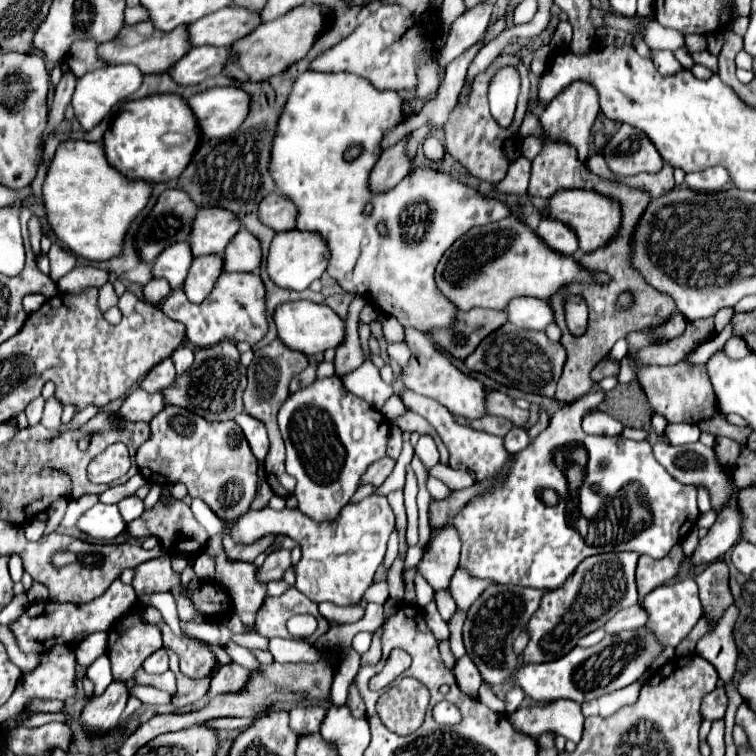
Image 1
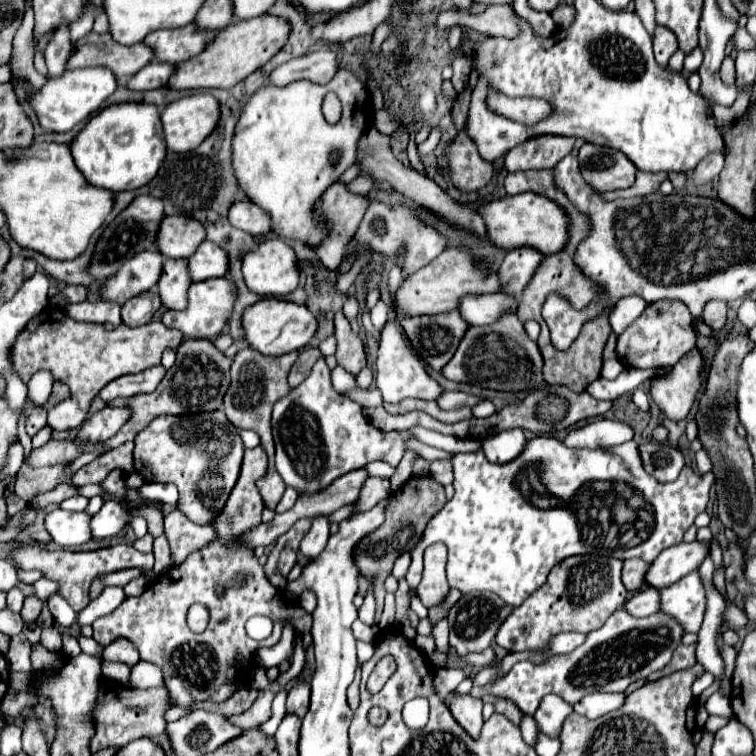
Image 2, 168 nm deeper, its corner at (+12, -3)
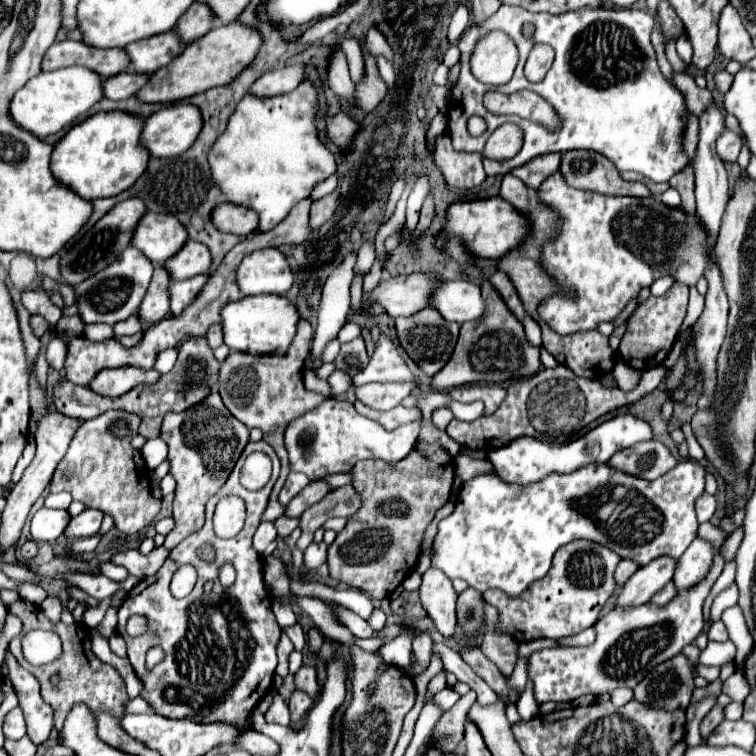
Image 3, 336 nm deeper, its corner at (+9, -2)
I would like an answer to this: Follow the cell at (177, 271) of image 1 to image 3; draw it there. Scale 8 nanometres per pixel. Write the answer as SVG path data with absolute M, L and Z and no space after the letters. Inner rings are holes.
M125 248L115 262L75 286L79 318L85 324L117 324L121 320L127 320L131 314L137 312L147 292L147 284L151 282L151 276L153 264L141 252L135 252L135 248Z

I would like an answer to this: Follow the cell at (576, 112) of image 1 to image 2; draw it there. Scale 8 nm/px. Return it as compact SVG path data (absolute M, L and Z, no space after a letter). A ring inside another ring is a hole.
M540 135L530 137L516 145L506 155L506 169L514 171L528 171L528 169L552 169L556 161L570 155L574 149L576 137L562 137L562 135Z

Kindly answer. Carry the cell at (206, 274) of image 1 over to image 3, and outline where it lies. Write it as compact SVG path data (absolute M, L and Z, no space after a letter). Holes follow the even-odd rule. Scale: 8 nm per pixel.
M155 266L155 274L151 278L147 294L137 310L137 316L141 322L155 324L169 314L169 300L167 300L169 284L171 284L171 278L167 276L167 272L163 272L161 266Z

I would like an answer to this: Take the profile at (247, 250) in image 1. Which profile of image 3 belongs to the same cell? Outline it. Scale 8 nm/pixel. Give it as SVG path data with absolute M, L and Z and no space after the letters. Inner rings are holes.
M187 240L181 250L163 262L171 280L187 280L197 274L207 274L209 270L209 252L207 246Z

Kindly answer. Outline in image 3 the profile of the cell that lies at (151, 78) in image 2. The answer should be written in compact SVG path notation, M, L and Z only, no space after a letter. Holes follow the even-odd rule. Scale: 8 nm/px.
M119 72L103 80L103 96L109 100L125 100L135 96L139 88L149 80L149 76L139 76L135 72Z

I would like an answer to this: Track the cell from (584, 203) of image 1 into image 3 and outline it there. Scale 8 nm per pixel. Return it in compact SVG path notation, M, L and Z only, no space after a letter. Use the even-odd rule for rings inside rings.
M497 196L497 198L487 198L487 200L457 200L447 208L447 222L441 230L441 236L435 238L435 248L443 252L445 240L459 238L463 240L461 242L463 248L475 260L483 260L483 258L497 260L499 256L503 256L503 252L509 252L525 236L527 236L527 220L523 220L519 212L515 212L515 208L511 208L503 198Z

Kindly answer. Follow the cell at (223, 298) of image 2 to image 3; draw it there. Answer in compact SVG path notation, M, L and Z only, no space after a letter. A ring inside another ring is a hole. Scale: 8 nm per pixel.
M199 274L181 282L171 282L169 286L169 302L171 302L171 314L179 316L187 304L199 294L201 286L207 282L207 274Z

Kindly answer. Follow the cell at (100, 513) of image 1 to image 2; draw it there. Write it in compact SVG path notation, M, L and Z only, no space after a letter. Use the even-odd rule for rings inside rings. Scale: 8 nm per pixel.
M56 509L46 517L46 529L60 547L74 547L88 543L92 539L90 521L92 515L88 515L86 511L72 513L72 511Z

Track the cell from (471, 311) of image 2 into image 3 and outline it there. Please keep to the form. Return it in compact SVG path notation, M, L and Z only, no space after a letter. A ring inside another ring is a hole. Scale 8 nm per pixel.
M445 280L429 296L429 306L449 322L469 322L483 314L481 288L469 280Z

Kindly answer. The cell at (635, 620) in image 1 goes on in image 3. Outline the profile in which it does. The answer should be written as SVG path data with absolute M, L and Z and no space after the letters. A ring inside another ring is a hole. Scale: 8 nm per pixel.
M671 580L671 582L667 582L667 584L651 598L651 602L655 602L655 604L667 604L675 594L677 594L677 588L675 588L675 584L673 584L673 580Z

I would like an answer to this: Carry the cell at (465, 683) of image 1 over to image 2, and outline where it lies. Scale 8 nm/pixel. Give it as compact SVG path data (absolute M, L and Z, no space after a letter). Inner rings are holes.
M458 691L450 693L450 711L454 719L472 735L478 737L482 729L482 699L474 699L470 695L462 695Z

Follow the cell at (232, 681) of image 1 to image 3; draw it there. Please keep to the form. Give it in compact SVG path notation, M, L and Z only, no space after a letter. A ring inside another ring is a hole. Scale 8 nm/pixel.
M139 698L125 702L125 712L129 712L129 714L155 714L153 708L145 700L139 700Z

